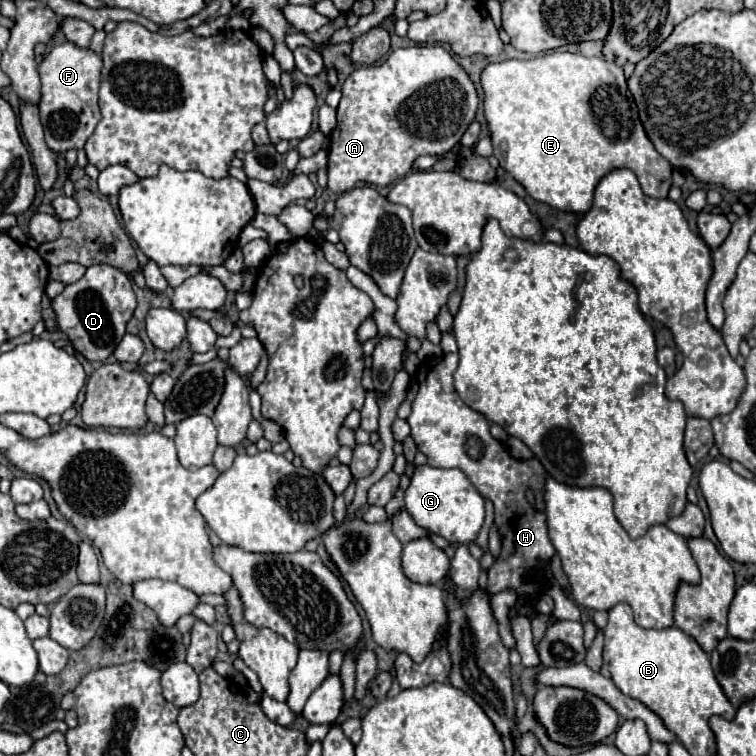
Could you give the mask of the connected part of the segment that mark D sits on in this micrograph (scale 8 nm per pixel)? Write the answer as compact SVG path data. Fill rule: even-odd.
M92 265L80 281L66 285L66 289L52 301L52 307L58 319L58 329L68 335L74 349L88 361L102 363L126 335L126 323L136 309L136 295L132 291L130 277L122 271L110 265Z

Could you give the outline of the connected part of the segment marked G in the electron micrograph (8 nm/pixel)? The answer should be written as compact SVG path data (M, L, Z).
M416 467L404 501L408 513L420 527L426 527L430 533L436 533L450 543L472 543L484 525L484 499L460 469Z

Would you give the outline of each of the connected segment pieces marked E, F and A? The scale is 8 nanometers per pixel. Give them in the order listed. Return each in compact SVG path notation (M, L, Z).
M568 45L534 55L534 59L490 63L482 71L484 115L500 167L504 167L532 199L566 213L586 213L592 207L594 189L600 179L622 167L638 177L648 197L666 199L672 185L672 165L656 151L646 135L622 67L604 61L600 55L582 55L566 51L564 47Z
M70 41L54 45L40 63L42 101L38 105L40 119L46 133L46 143L56 153L82 149L86 139L102 119L98 107L98 85L102 71L102 57L92 49L82 49Z
M440 45L402 47L380 65L358 67L342 85L338 127L330 135L332 143L328 149L328 189L340 195L354 189L358 181L386 187L404 177L416 157L448 153L474 121L478 103L480 99L470 75Z

